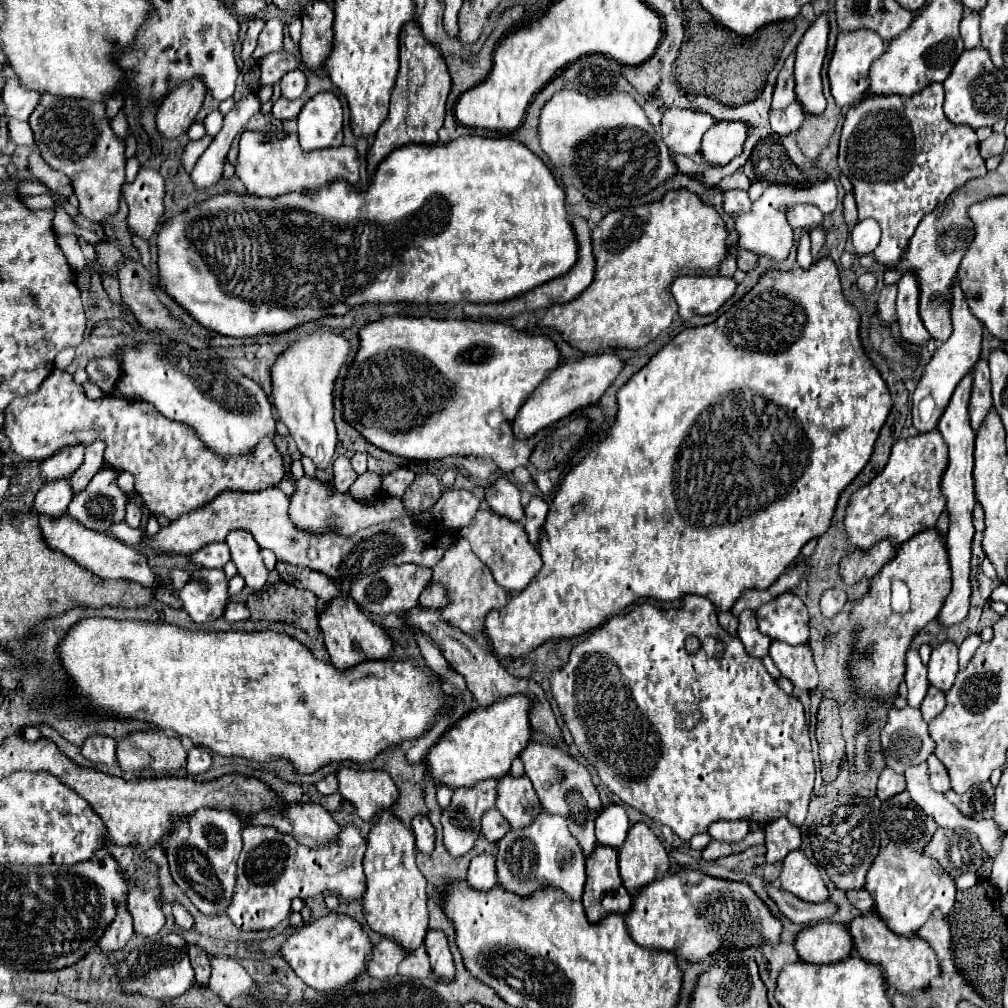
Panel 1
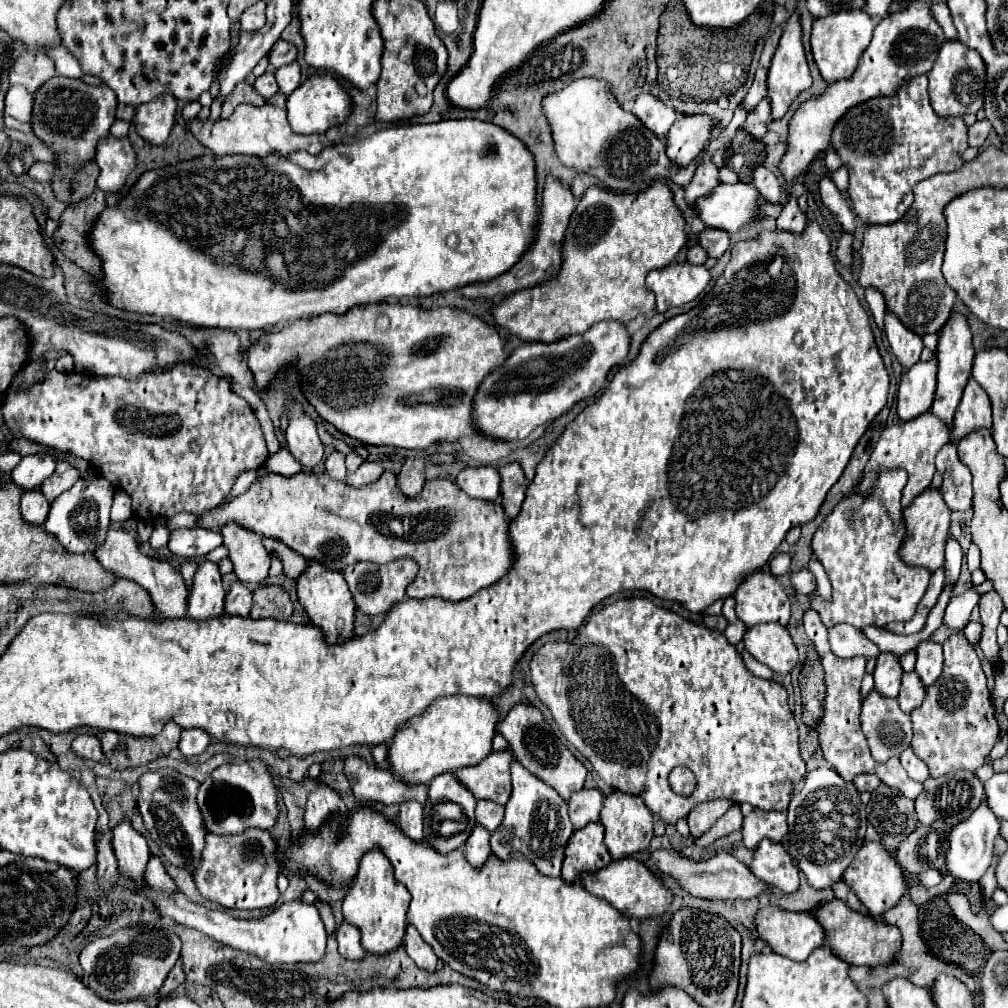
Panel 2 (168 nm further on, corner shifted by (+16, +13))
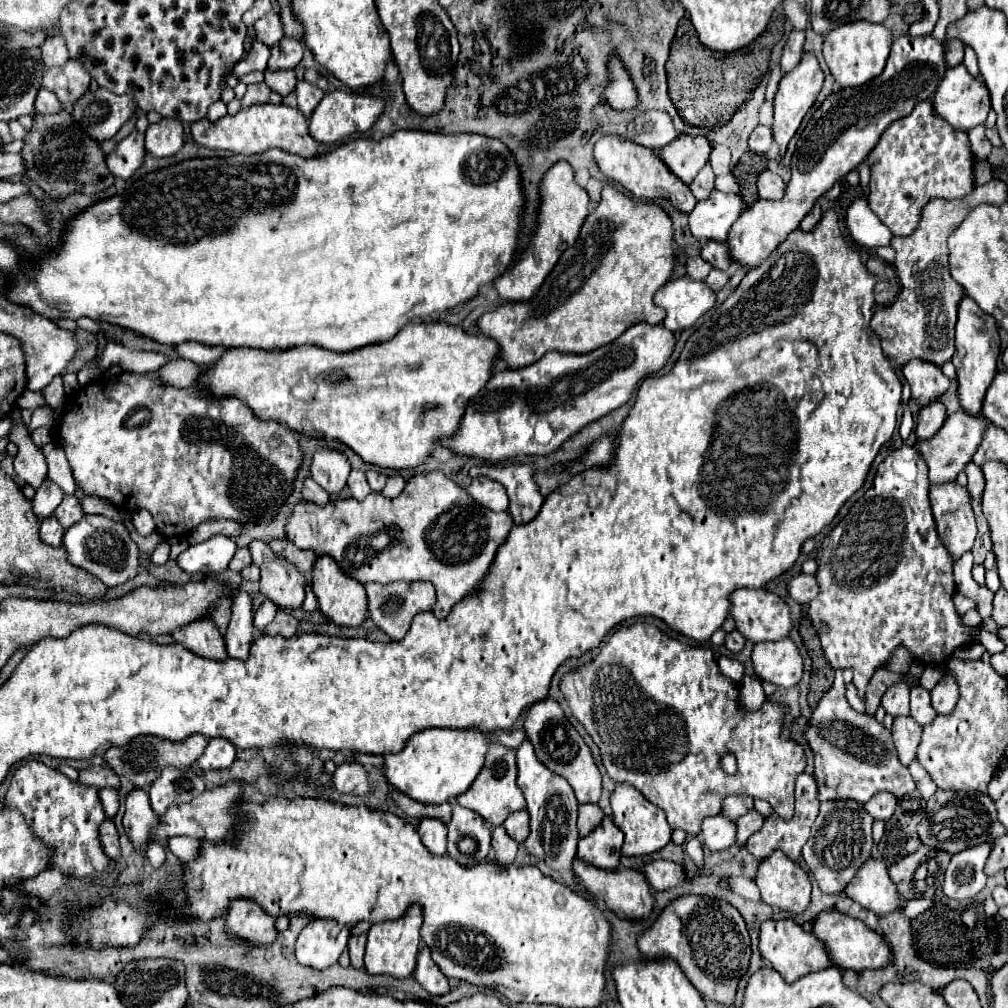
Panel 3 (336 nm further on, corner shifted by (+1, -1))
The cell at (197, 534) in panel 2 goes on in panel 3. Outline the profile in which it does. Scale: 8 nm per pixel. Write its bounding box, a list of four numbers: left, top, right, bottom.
[177,535,237,575]

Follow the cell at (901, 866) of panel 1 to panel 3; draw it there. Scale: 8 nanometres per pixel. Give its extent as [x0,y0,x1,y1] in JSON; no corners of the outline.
[845,859,901,915]

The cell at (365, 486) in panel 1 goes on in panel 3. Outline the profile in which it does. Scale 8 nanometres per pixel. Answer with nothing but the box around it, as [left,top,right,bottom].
[381,475,407,497]

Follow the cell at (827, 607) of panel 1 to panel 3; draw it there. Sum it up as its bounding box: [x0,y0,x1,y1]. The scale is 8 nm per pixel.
[787,573,819,605]

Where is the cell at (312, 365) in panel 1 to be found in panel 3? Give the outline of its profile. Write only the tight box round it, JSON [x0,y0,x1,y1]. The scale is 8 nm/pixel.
[311,449,351,493]

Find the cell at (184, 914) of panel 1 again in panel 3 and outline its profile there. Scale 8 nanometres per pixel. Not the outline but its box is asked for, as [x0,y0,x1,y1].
[147,839,165,869]

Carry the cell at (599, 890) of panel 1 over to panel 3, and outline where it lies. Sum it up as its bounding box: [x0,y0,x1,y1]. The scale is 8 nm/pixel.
[577,817,623,869]

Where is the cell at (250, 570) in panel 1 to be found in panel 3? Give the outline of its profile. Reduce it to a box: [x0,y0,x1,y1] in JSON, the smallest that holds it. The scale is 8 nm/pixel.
[249,541,307,609]

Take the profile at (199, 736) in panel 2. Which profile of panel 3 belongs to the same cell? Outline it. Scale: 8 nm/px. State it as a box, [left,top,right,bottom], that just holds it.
[199,739,235,771]

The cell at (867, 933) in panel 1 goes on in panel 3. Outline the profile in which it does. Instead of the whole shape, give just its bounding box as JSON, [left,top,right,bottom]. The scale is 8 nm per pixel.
[813,909,889,971]

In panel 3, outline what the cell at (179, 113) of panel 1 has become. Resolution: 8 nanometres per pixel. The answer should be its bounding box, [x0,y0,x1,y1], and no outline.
[145,119,183,157]

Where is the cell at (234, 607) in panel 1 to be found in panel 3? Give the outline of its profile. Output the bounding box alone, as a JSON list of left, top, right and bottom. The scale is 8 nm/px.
[255,599,277,633]

